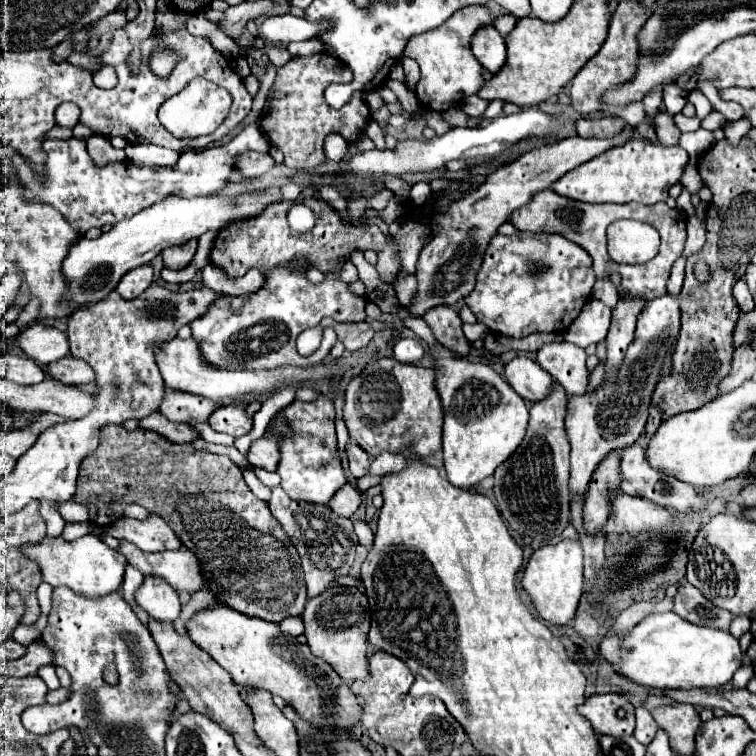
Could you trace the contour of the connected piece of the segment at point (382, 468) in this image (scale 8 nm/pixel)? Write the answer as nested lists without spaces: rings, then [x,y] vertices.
[[[384,452],[378,458],[372,458],[372,462],[370,462],[370,474],[380,474],[380,476],[392,474],[392,472],[396,472],[396,468],[402,470],[406,464],[408,462],[406,462],[406,458],[402,454]]]

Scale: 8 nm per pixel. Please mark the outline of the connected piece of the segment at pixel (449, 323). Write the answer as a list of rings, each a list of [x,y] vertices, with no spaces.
[[[436,306],[424,314],[426,324],[432,328],[436,340],[456,352],[458,356],[468,356],[472,350],[472,342],[468,342],[462,334],[462,320],[458,312],[450,306]]]

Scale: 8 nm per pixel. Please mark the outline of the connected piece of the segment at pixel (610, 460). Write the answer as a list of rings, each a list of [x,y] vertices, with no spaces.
[[[622,450],[608,454],[602,460],[602,464],[596,468],[588,484],[586,504],[584,504],[584,528],[588,534],[596,530],[602,532],[602,526],[608,520],[608,514],[610,514],[608,494],[612,488],[618,488],[618,482],[620,482],[620,472],[618,472],[620,454]]]

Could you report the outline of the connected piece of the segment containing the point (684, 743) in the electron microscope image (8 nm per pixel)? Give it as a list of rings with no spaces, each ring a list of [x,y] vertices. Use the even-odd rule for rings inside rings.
[[[648,693],[643,706],[668,734],[676,754],[694,754],[694,738],[700,728],[700,716],[692,704],[671,702],[668,697]]]

